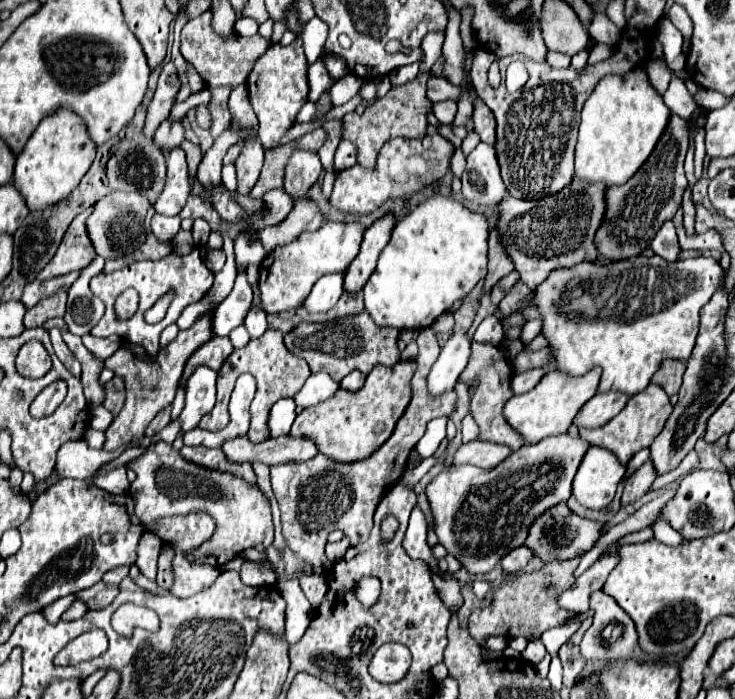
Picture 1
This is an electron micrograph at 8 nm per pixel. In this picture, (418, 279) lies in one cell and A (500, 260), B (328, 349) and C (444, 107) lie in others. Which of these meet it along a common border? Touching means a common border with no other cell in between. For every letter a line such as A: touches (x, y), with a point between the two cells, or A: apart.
A: touches (487, 254)
B: touches (378, 325)
C: apart

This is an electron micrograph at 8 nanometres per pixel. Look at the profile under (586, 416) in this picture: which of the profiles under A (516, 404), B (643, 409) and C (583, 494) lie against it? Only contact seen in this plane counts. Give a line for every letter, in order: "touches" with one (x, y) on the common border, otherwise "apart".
A: touches (580, 407)
B: touches (608, 421)
C: apart

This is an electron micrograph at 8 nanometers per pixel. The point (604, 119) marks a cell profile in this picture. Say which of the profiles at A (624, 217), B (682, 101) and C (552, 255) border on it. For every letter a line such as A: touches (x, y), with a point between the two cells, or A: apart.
A: touches (647, 156)
B: touches (665, 104)
C: touches (588, 182)

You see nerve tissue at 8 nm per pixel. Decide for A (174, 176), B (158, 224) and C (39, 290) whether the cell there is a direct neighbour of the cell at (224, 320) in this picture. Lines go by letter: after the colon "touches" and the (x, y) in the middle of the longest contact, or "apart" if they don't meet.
A: apart
B: apart
C: apart

